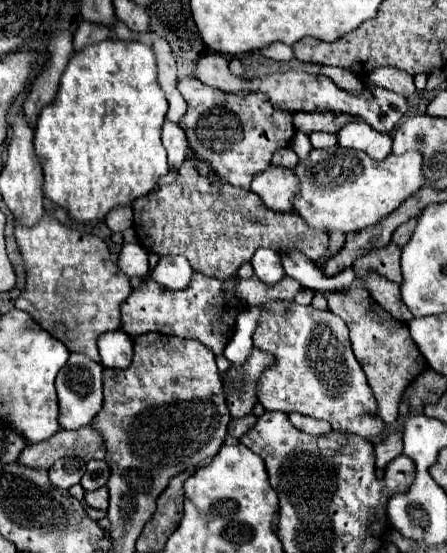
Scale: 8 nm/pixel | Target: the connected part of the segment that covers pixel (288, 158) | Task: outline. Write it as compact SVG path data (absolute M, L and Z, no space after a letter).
M284 146L284 148L280 148L280 150L274 152L272 164L284 166L284 168L294 168L298 164L298 156L296 156L296 152L290 146Z

